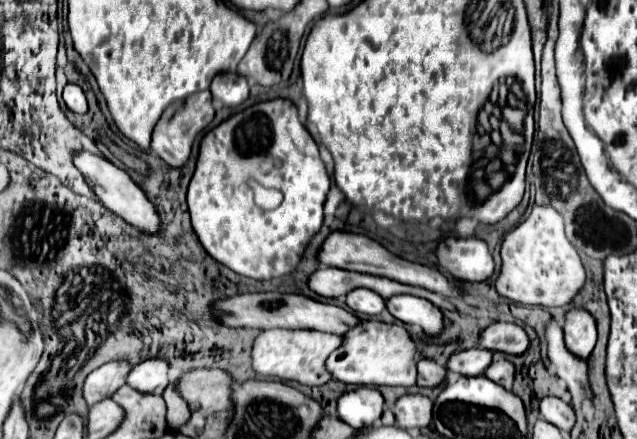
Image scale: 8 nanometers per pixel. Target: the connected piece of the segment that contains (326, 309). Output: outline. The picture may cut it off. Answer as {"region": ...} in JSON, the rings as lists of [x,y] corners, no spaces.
{"region":[[[264,292],[264,294],[238,294],[232,298],[226,298],[218,302],[212,308],[214,316],[224,322],[226,326],[240,328],[260,328],[260,330],[270,330],[270,328],[310,328],[310,330],[320,330],[320,332],[330,332],[330,334],[340,334],[344,336],[350,328],[360,324],[360,318],[340,306],[316,302],[312,298],[300,296],[300,294],[280,294],[280,292]]]}

